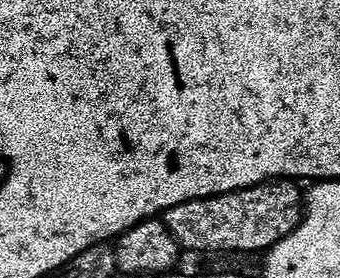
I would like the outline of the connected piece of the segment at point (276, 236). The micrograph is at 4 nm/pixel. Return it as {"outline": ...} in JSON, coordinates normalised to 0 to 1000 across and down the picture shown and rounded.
{"outline":[[[847,640],[756,662],[747,676],[718,676],[700,691],[671,691],[653,705],[615,705],[603,719],[565,719],[529,734],[482,766],[479,788],[535,896],[653,892],[662,906],[776,910],[824,871],[835,849],[874,820],[891,773],[891,691]]]}

